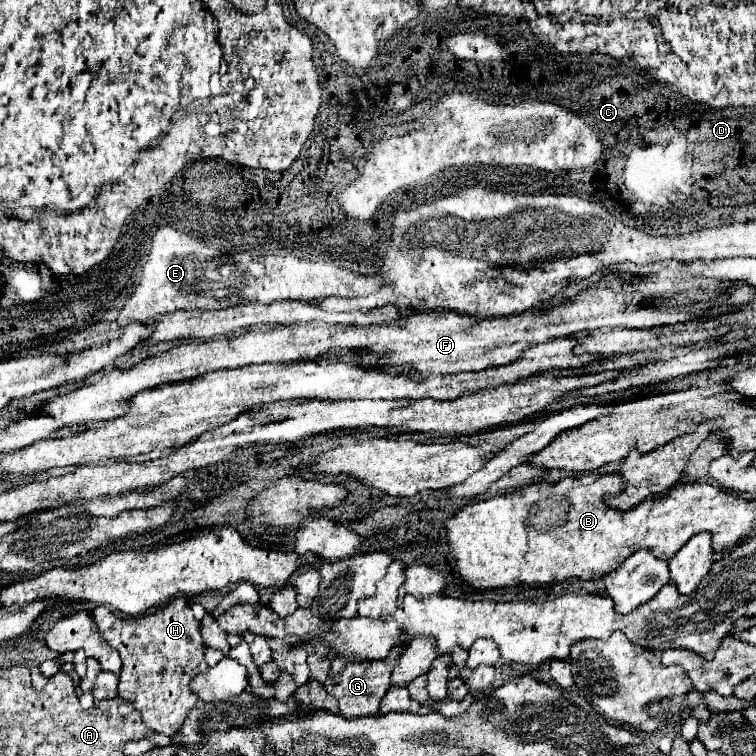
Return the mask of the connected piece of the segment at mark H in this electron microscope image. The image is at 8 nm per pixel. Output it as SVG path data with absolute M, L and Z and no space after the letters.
M178 596L172 604L156 608L140 616L116 616L106 606L98 606L92 618L102 638L120 652L122 674L118 682L118 696L130 702L154 732L174 736L180 732L188 712L196 704L196 696L188 688L192 676L208 668L204 660L204 640L200 636L200 622L192 616L188 602Z

